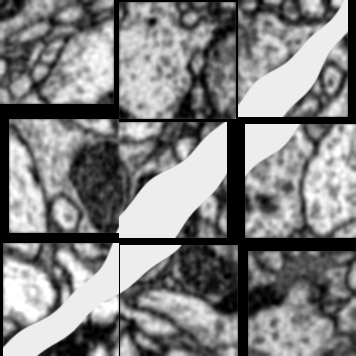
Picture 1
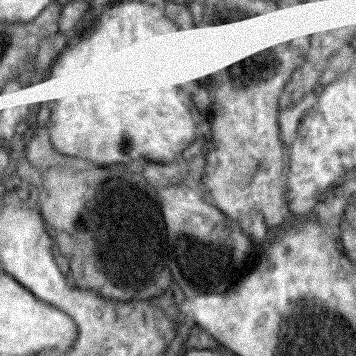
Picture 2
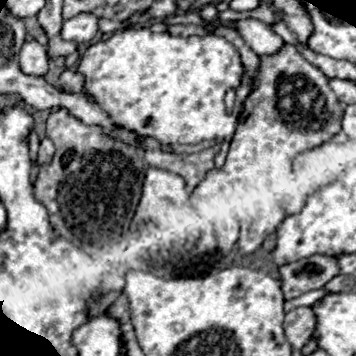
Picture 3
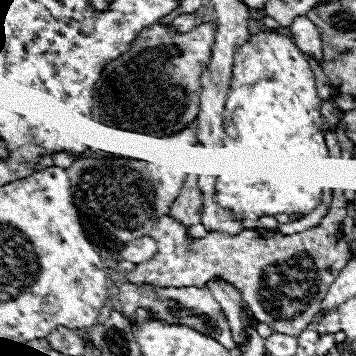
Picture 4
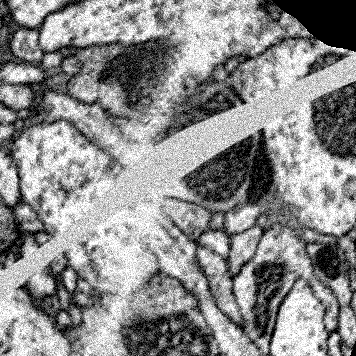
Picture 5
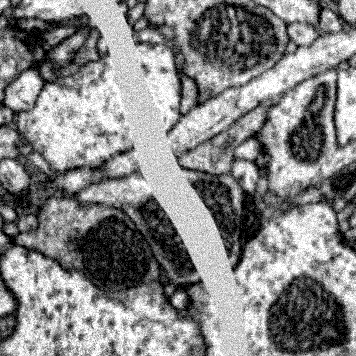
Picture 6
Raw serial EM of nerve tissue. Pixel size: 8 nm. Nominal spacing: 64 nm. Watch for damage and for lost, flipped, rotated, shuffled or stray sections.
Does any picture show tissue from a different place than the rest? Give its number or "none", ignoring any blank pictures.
none

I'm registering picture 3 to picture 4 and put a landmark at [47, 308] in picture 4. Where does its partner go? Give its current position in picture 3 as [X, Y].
[264, 332]

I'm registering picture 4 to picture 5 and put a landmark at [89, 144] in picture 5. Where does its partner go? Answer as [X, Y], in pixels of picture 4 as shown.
[231, 93]

